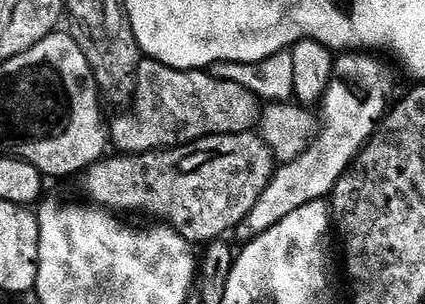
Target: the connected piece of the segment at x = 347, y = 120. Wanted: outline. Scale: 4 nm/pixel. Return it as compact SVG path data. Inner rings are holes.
M360 54L357 56L360 57L349 66L344 80L339 80L339 78L333 79L324 95L322 101L322 109L324 108L324 133L320 137L317 135L311 141L308 150L300 158L283 165L279 169L274 182L269 184L263 192L255 197L256 205L254 210L250 210L246 221L247 227L253 228L253 233L259 234L266 231L270 226L282 222L282 218L286 218L286 214L294 214L294 210L298 210L310 202L331 197L330 194L335 190L336 183L343 178L344 171L355 160L357 163L358 157L368 147L372 137L377 135L378 129L381 127L382 121L390 108L390 103L388 104L388 84L384 81L384 76L380 73L379 66L368 57L371 55Z

